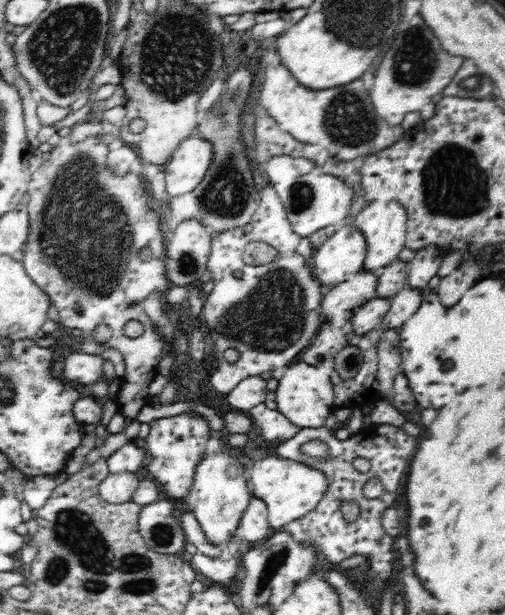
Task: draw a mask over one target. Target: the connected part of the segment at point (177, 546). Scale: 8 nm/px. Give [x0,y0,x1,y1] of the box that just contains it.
[138,500,185,555]

